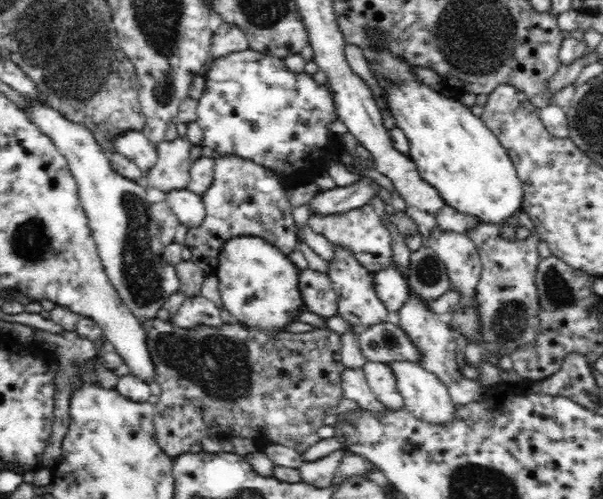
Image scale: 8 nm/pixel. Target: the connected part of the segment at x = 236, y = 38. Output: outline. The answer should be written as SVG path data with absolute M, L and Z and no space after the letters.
M215 19L211 55L219 56L232 51L248 49L246 32L240 26L226 20Z

